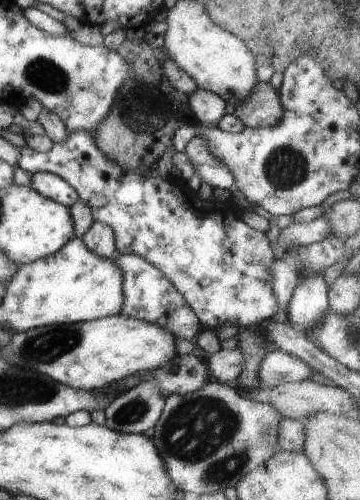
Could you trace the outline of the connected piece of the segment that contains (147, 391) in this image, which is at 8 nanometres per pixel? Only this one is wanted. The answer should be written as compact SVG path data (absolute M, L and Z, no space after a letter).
M138 383L133 389L124 389L104 410L105 427L122 434L144 434L156 426L165 399L155 384Z

